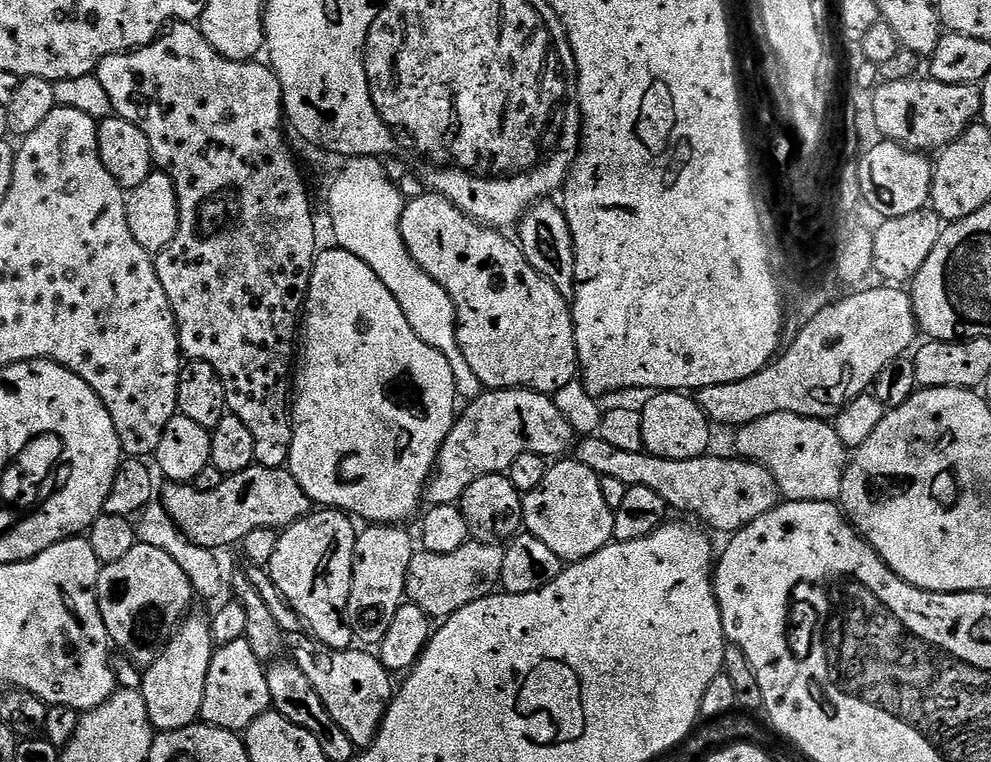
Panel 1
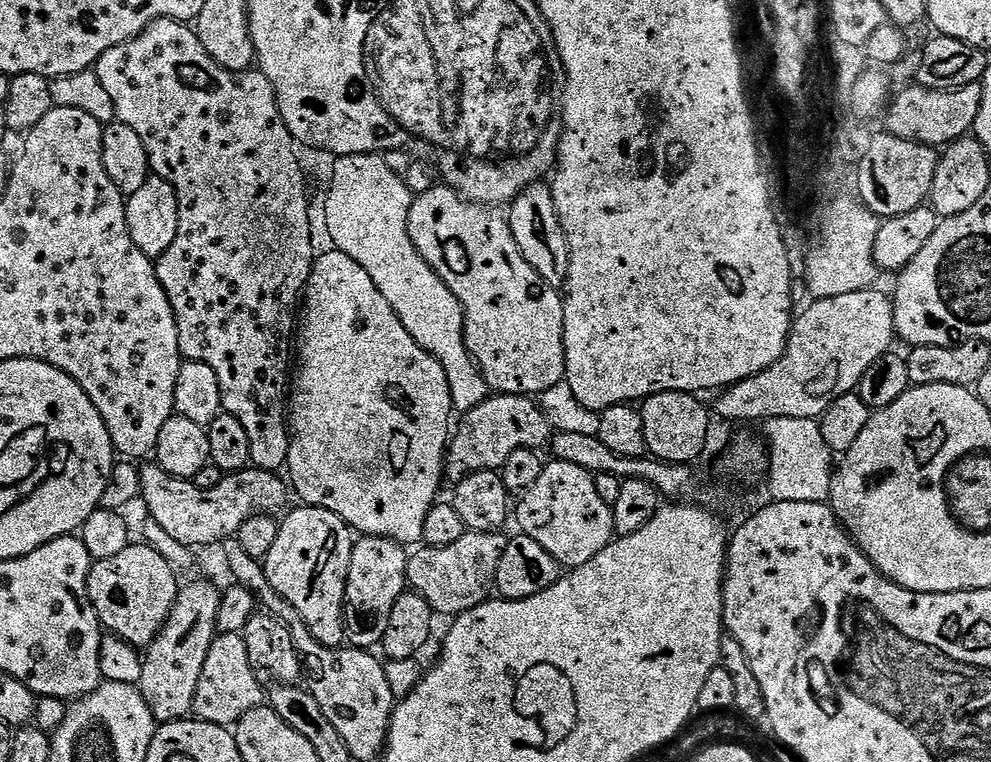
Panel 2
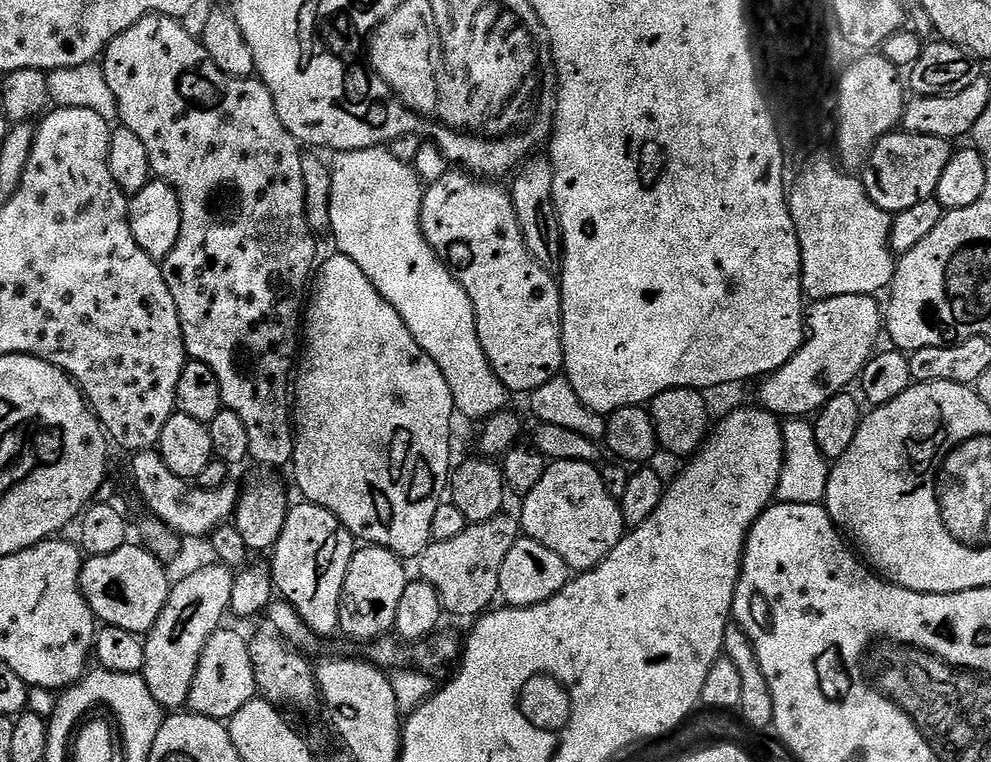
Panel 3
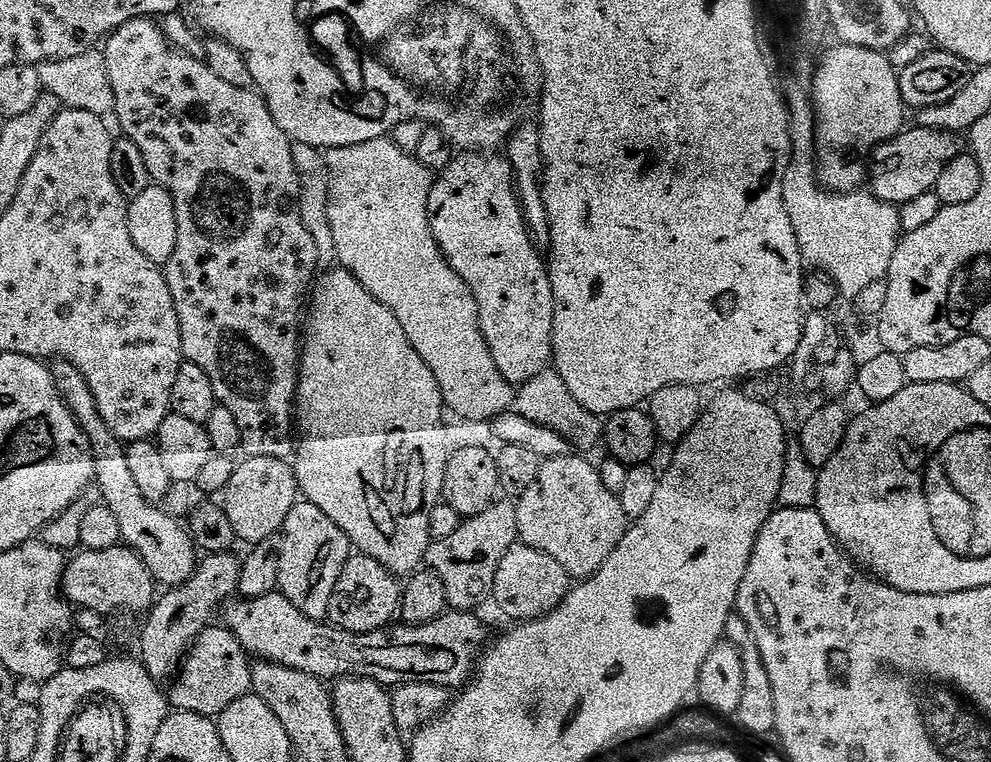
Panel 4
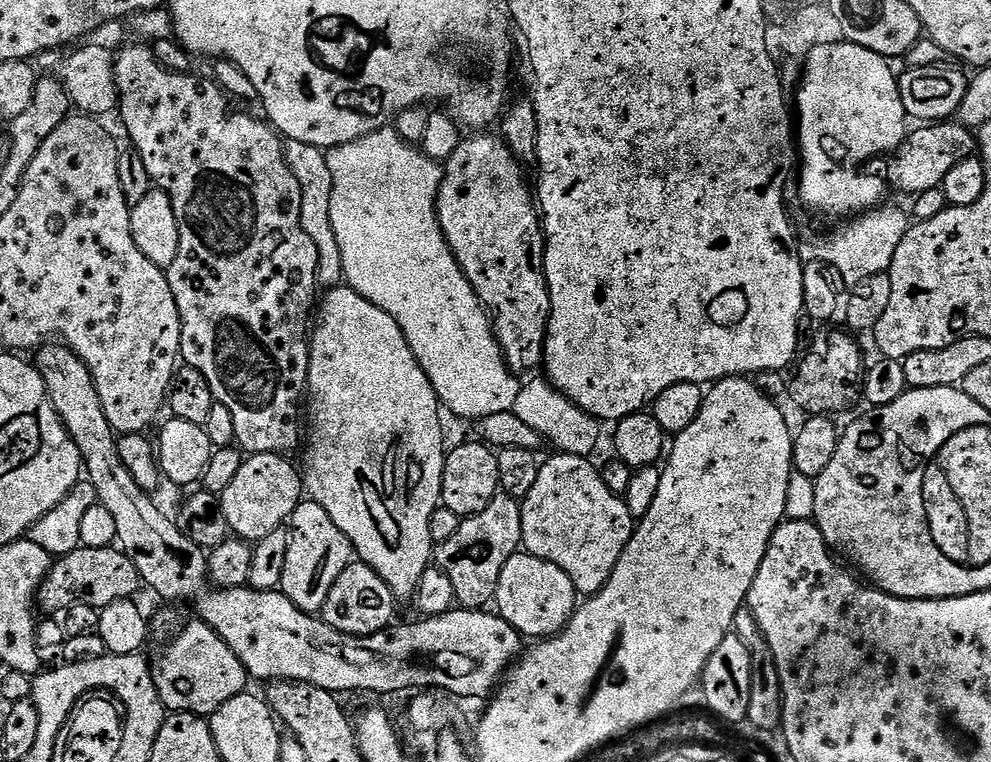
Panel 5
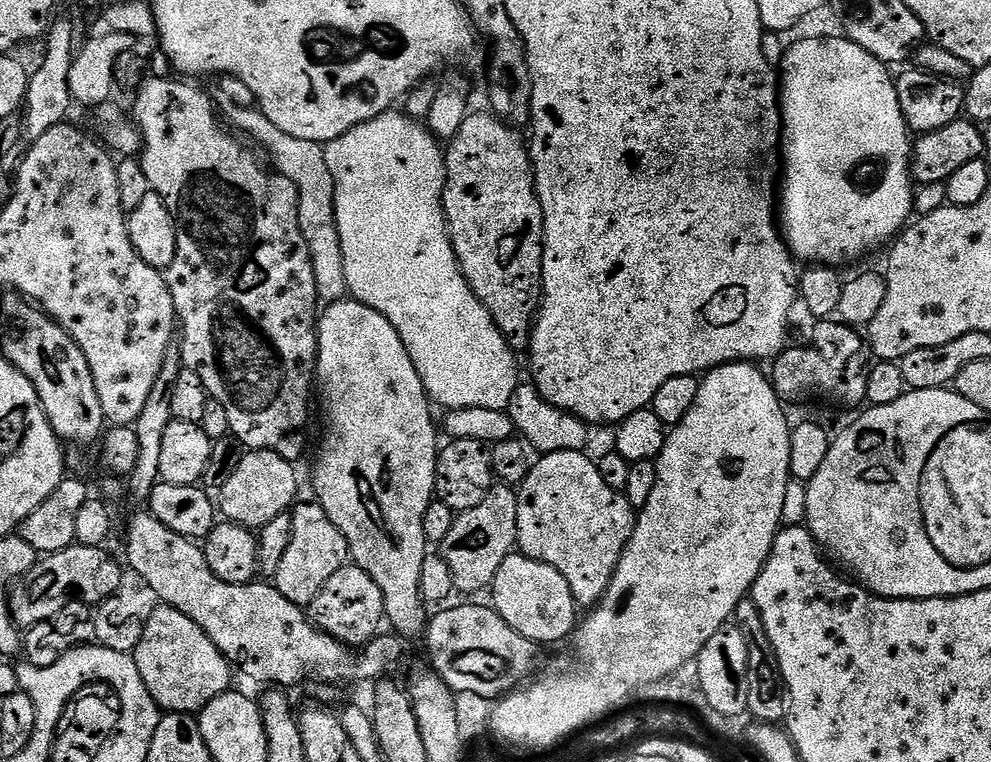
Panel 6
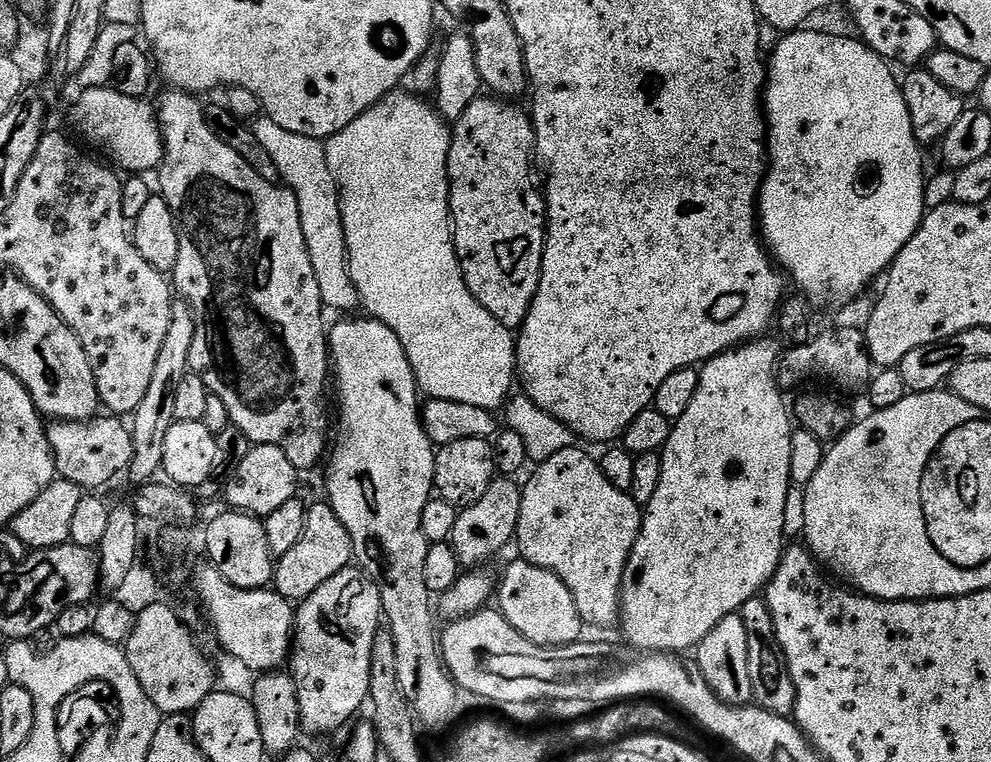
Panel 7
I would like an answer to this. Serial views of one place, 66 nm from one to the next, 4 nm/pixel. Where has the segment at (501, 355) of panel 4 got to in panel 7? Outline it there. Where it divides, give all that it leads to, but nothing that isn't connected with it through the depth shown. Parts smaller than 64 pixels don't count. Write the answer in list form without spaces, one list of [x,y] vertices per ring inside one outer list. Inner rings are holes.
[[[478,98],[462,114],[462,118],[455,121],[451,129],[452,145],[448,155],[448,201],[452,211],[452,241],[456,244],[456,253],[460,269],[466,280],[466,286],[502,326],[518,330],[524,324],[526,314],[532,305],[532,299],[536,297],[538,282],[540,281],[540,271],[542,270],[542,258],[544,257],[544,238],[546,235],[546,196],[543,191],[536,189],[536,180],[532,177],[532,160],[534,164],[534,153],[536,151],[536,132],[532,129],[532,122],[527,111],[519,112],[512,102],[505,102],[500,98]]]

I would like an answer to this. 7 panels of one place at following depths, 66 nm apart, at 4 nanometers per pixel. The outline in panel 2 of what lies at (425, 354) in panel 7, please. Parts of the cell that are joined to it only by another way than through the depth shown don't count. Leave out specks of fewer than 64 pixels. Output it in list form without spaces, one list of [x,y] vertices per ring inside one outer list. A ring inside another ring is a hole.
[[[380,154],[341,156],[333,164],[324,224],[329,238],[336,243],[335,251],[354,258],[374,278],[374,286],[382,290],[382,298],[390,302],[402,326],[410,330],[410,338],[446,370],[453,409],[463,414],[482,406],[490,389],[464,337],[464,308],[412,241],[408,219],[414,197],[404,185],[403,175]]]

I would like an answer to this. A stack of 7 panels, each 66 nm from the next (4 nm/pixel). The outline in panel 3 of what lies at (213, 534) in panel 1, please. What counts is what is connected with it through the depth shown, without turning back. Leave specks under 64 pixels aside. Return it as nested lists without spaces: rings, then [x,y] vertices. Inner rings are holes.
[[[159,451],[137,452],[131,457],[132,480],[136,483],[136,492],[140,500],[149,508],[151,515],[162,520],[164,525],[177,536],[211,537],[217,528],[223,528],[236,515],[236,504],[240,500],[241,489],[232,482],[224,484],[218,490],[195,490],[188,496],[189,481],[178,478],[170,466],[160,456]]]

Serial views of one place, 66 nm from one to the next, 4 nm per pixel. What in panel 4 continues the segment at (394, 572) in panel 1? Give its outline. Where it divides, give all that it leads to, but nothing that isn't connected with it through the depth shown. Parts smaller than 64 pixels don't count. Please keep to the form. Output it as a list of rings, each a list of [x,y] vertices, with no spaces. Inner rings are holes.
[[[353,554],[348,557],[346,566],[338,578],[338,586],[334,586],[327,619],[347,632],[373,632],[379,628],[385,629],[393,623],[397,615],[401,591],[397,577],[388,572],[386,566],[369,556]]]

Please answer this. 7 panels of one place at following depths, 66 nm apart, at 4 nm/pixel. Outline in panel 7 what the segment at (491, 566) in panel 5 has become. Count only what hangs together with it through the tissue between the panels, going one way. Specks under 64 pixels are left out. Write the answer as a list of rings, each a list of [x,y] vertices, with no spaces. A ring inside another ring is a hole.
[[[497,478],[470,507],[463,509],[457,515],[452,531],[451,546],[456,551],[461,565],[484,566],[487,560],[492,560],[507,544],[513,543],[518,514],[522,510],[521,485],[512,478]]]

